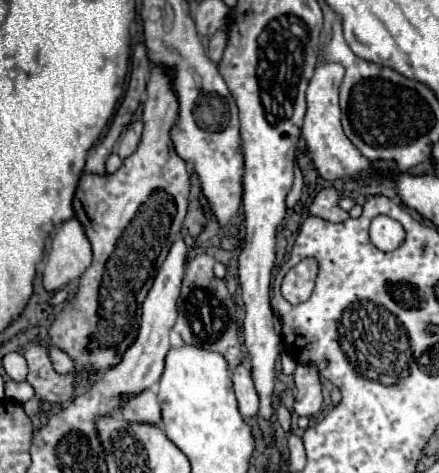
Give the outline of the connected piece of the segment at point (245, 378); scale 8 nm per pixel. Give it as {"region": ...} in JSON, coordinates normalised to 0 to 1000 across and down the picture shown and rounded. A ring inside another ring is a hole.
{"region":[[[549,765],[535,782],[531,782],[531,820],[535,820],[535,837],[544,846],[544,867],[558,884],[581,879],[590,871],[590,841],[585,841],[585,825],[576,816],[576,795],[572,782],[558,765]]]}

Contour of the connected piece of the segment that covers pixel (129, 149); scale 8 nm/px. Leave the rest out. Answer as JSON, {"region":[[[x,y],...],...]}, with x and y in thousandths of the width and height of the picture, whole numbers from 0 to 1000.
{"region":[[[298,258],[285,279],[271,292],[267,304],[267,326],[271,334],[289,334],[294,326],[303,326],[303,317],[312,313],[317,296],[321,296],[321,279],[326,279],[326,258]]]}

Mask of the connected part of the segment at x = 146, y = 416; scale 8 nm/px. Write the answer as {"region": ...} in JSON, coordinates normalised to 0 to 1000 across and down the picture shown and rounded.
{"region":[[[326,825],[321,833],[294,841],[280,837],[271,875],[280,875],[280,884],[294,892],[367,892],[367,863],[358,837],[344,825]]]}

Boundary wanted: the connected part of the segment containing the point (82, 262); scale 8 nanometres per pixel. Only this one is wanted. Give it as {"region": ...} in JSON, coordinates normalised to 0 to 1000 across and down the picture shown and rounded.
{"region":[[[175,461],[153,465],[121,503],[121,520],[98,575],[98,609],[125,617],[175,592],[207,558],[207,516]]]}

